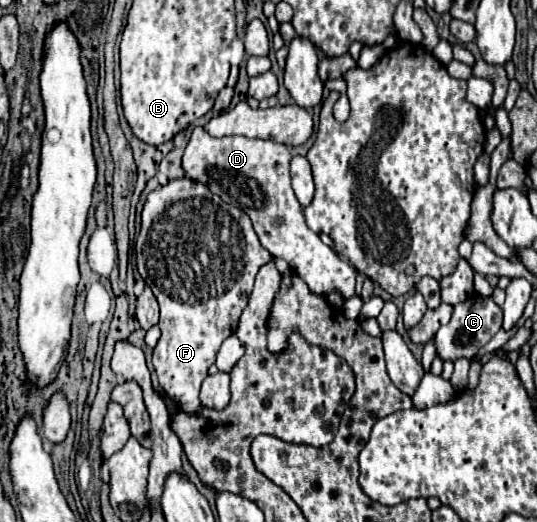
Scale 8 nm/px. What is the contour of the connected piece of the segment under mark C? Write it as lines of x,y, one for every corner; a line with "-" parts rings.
475,295
469,301
463,301
455,307
453,317
447,325
443,325
435,335
435,349
443,361
457,361
461,357
471,359
499,329
501,329
501,307
495,305
491,297

